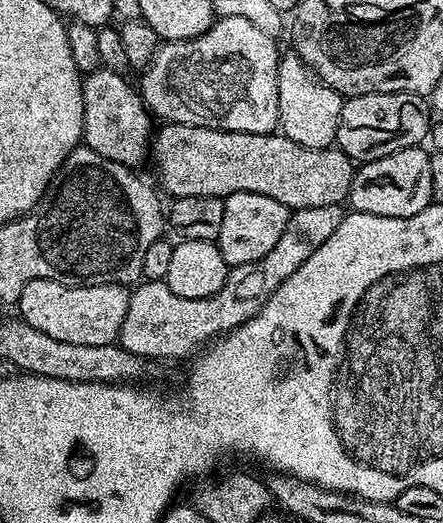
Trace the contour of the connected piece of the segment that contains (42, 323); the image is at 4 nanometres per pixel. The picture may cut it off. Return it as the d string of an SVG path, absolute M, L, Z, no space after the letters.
M32 280L24 284L24 292L20 292L16 303L17 313L21 321L26 322L36 332L44 332L44 336L52 336L52 340L64 340L64 344L108 344L118 342L118 333L124 324L124 312L128 312L130 290L121 282L105 282L95 286L70 286L66 282L56 280Z

